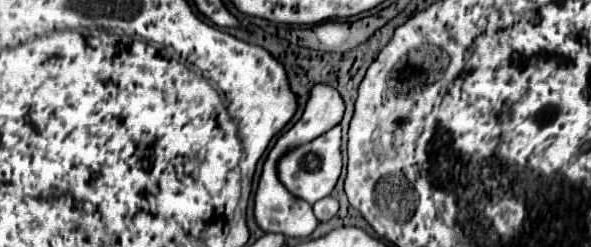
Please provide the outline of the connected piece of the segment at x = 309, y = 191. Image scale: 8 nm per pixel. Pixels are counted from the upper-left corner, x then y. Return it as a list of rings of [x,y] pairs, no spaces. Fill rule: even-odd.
[[[340,126],[330,128],[328,132],[320,134],[318,138],[310,140],[308,144],[302,144],[298,148],[292,148],[290,152],[286,152],[278,164],[278,178],[280,182],[286,186],[286,190],[310,204],[314,204],[316,200],[328,196],[334,186],[336,180],[340,176],[342,170],[342,156],[340,156]]]

